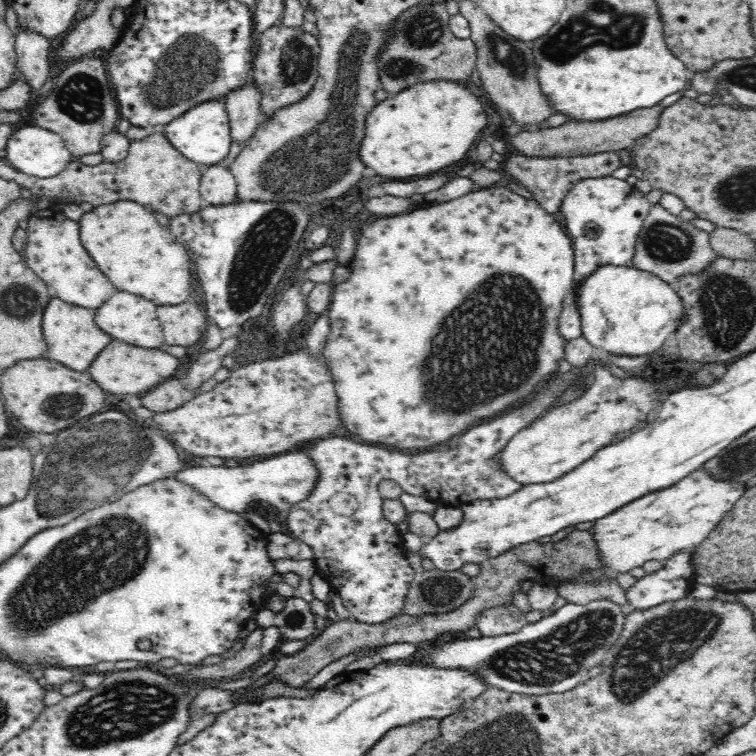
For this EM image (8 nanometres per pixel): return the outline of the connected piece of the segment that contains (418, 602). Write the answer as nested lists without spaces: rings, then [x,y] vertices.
[[[416,570],[401,614],[445,614],[461,607],[474,592],[472,579],[459,570]]]

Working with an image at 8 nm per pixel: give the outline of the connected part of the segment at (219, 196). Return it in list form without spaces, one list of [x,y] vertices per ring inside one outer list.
[[[225,164],[203,167],[200,181],[200,196],[207,205],[232,204],[237,202],[236,180]]]

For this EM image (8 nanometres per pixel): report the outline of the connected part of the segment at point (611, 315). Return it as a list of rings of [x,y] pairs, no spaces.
[[[601,265],[588,275],[577,288],[577,310],[583,336],[603,355],[656,354],[684,318],[675,285],[627,265]]]

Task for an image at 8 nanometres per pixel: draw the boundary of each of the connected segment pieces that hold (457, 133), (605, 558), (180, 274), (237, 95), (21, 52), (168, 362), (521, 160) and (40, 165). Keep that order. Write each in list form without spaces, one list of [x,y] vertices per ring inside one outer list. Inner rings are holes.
[[[449,80],[421,82],[410,85],[400,94],[396,93],[396,96],[389,96],[388,100],[376,104],[366,120],[366,138],[360,146],[360,158],[368,168],[376,170],[376,174],[388,178],[426,176],[462,160],[486,126],[488,114],[484,110],[484,104],[465,84]]]
[[[706,469],[695,470],[680,482],[646,494],[596,521],[593,529],[588,531],[596,541],[600,568],[584,568],[578,578],[570,578],[568,582],[556,580],[549,585],[558,587],[568,583],[606,581],[616,578],[618,573],[630,572],[648,560],[665,561],[678,552],[694,552],[746,491],[745,483],[714,477]]]
[[[118,201],[98,206],[84,213],[79,222],[84,248],[118,290],[144,296],[158,306],[182,304],[188,300],[192,282],[191,258],[176,236],[140,203]]]
[[[252,80],[224,96],[232,142],[239,142],[242,145],[255,133],[262,121],[260,98],[262,93]]]
[[[20,28],[16,34],[16,68],[19,78],[30,85],[32,96],[37,94],[44,86],[48,74],[50,74],[50,50],[52,41],[43,38],[30,29]]]
[[[110,342],[100,352],[88,368],[90,377],[99,384],[106,393],[118,395],[137,395],[148,393],[156,384],[162,384],[164,378],[172,378],[181,359],[172,356],[162,349],[146,350],[138,346],[128,346],[124,342]]]
[[[603,152],[592,155],[573,155],[572,158],[556,156],[554,158],[530,157],[526,155],[508,155],[501,163],[500,170],[512,181],[525,186],[533,194],[533,198],[542,208],[552,214],[554,218],[562,221],[560,203],[566,193],[576,183],[583,179],[608,177],[624,163],[620,161],[618,152]],[[508,174],[508,176],[506,176]]]
[[[36,125],[16,129],[7,140],[5,149],[8,163],[29,177],[46,179],[57,176],[72,160],[72,154],[59,134]]]

